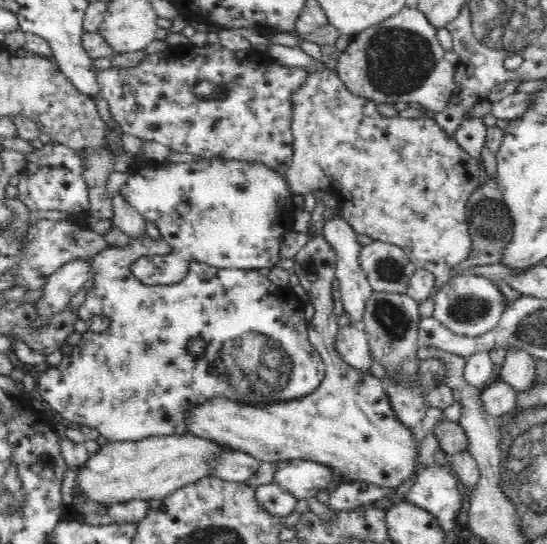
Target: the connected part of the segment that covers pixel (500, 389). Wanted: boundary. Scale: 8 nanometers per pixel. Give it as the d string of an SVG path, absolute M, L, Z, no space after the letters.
M497 379L481 391L480 401L488 415L500 417L516 406L518 393L507 383Z

